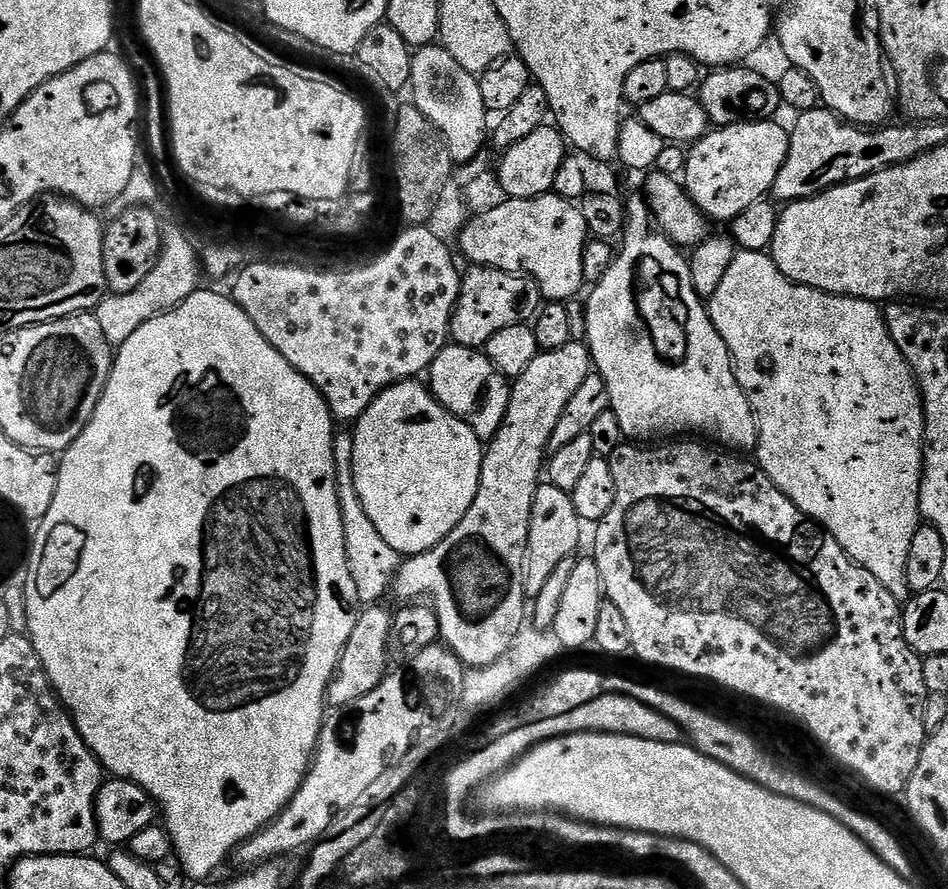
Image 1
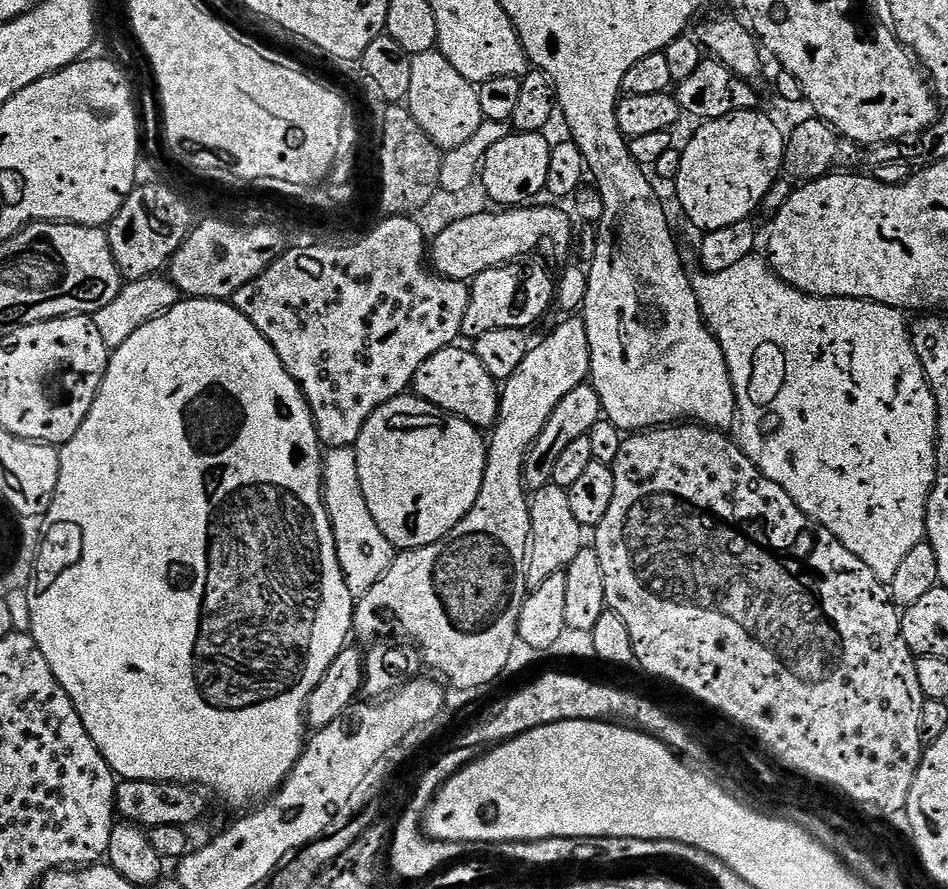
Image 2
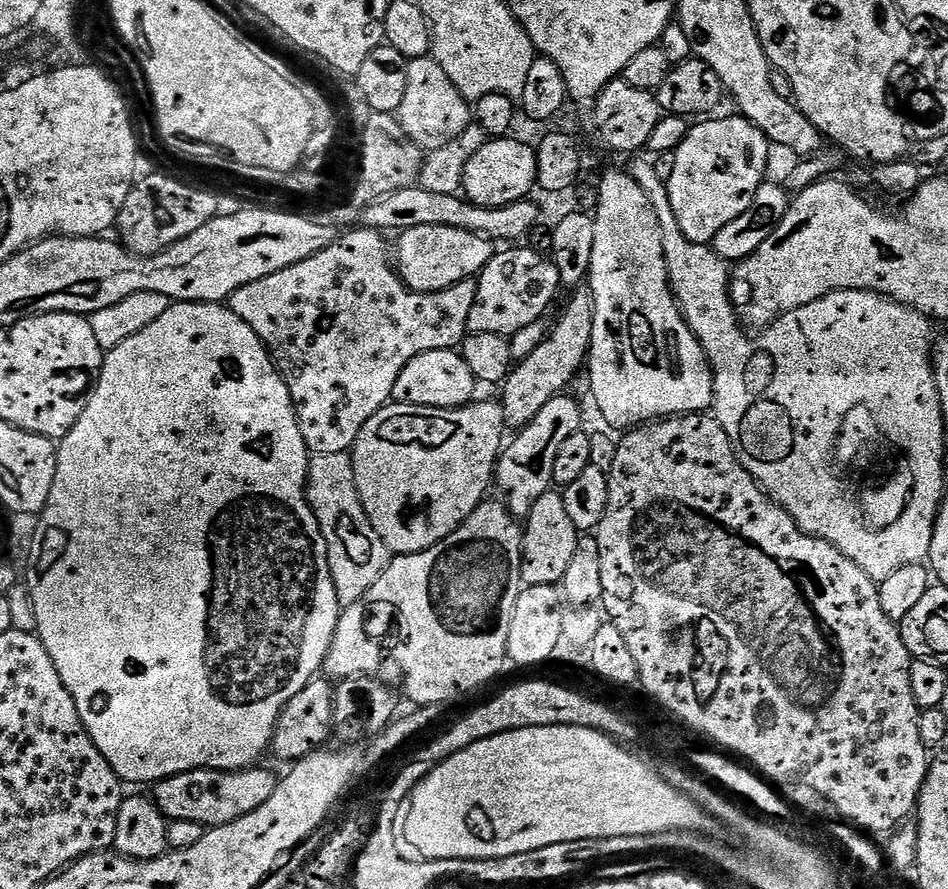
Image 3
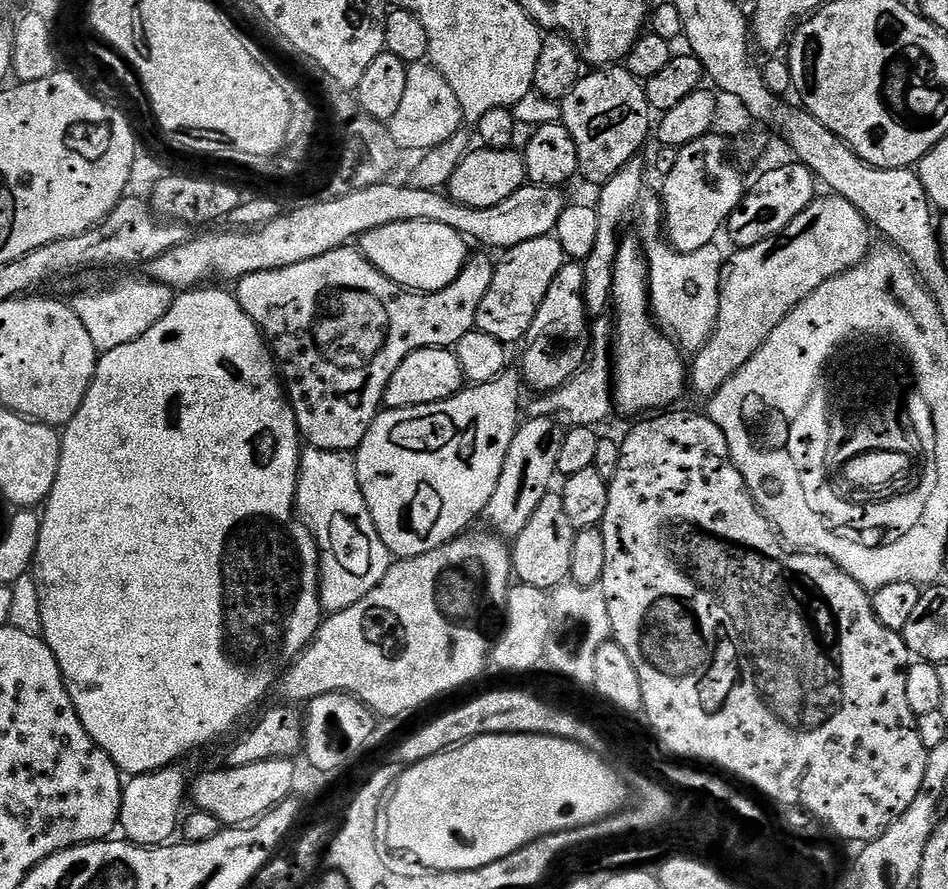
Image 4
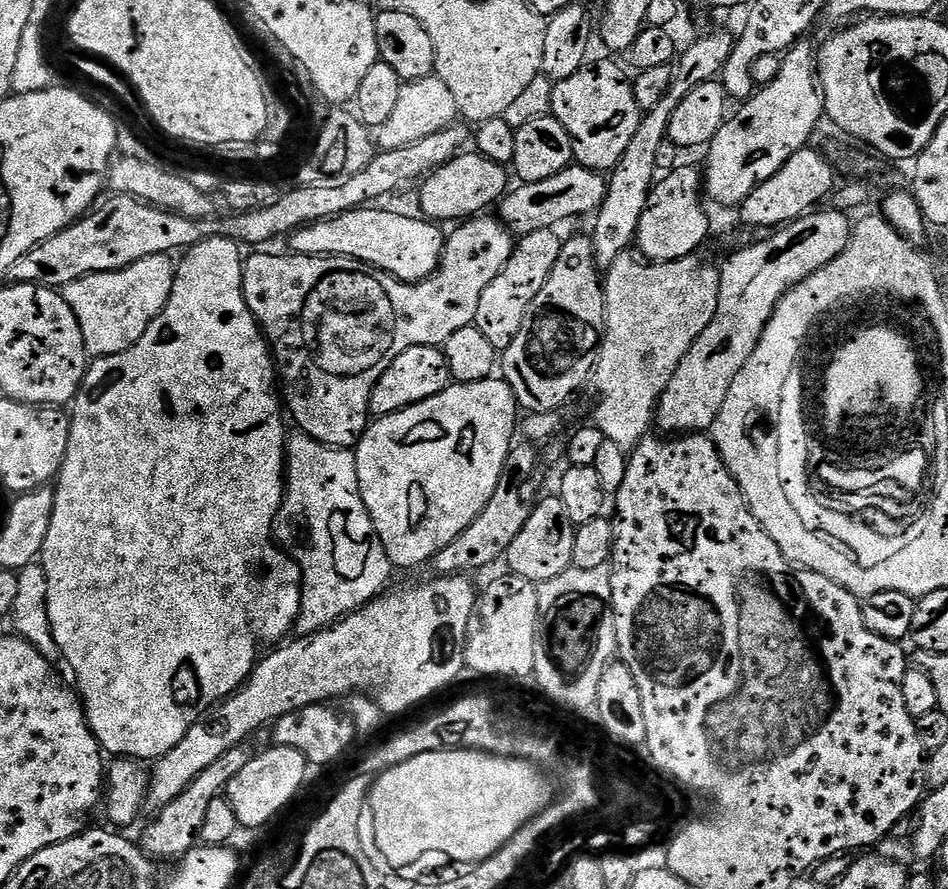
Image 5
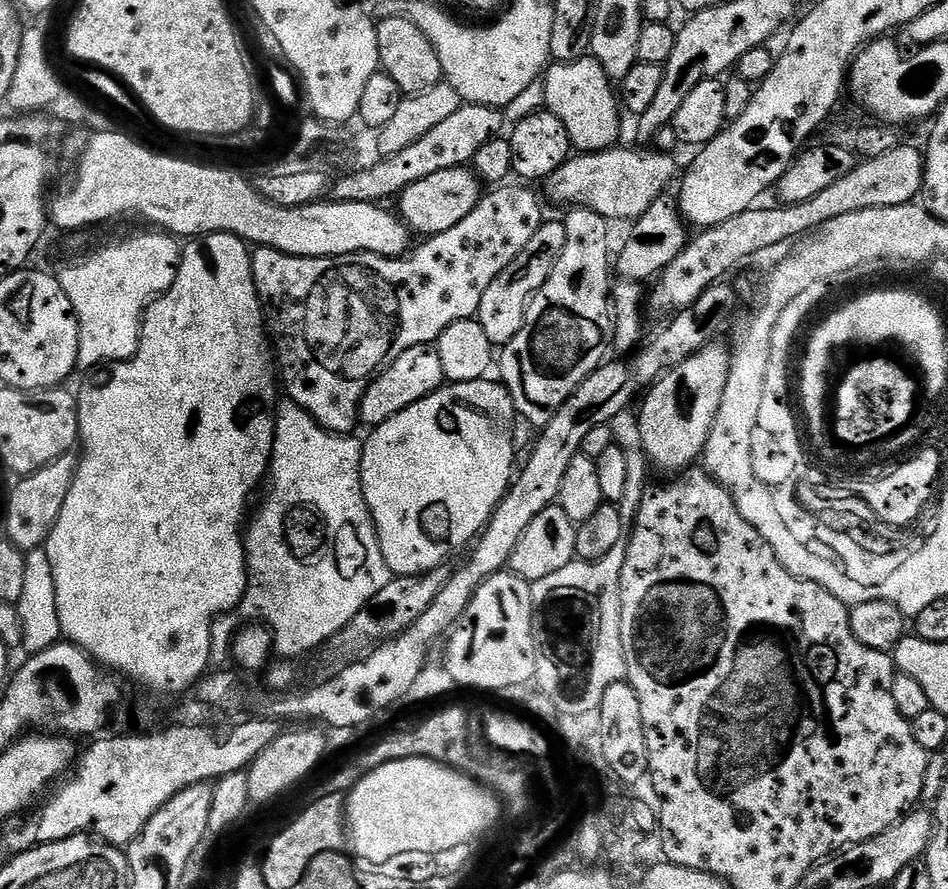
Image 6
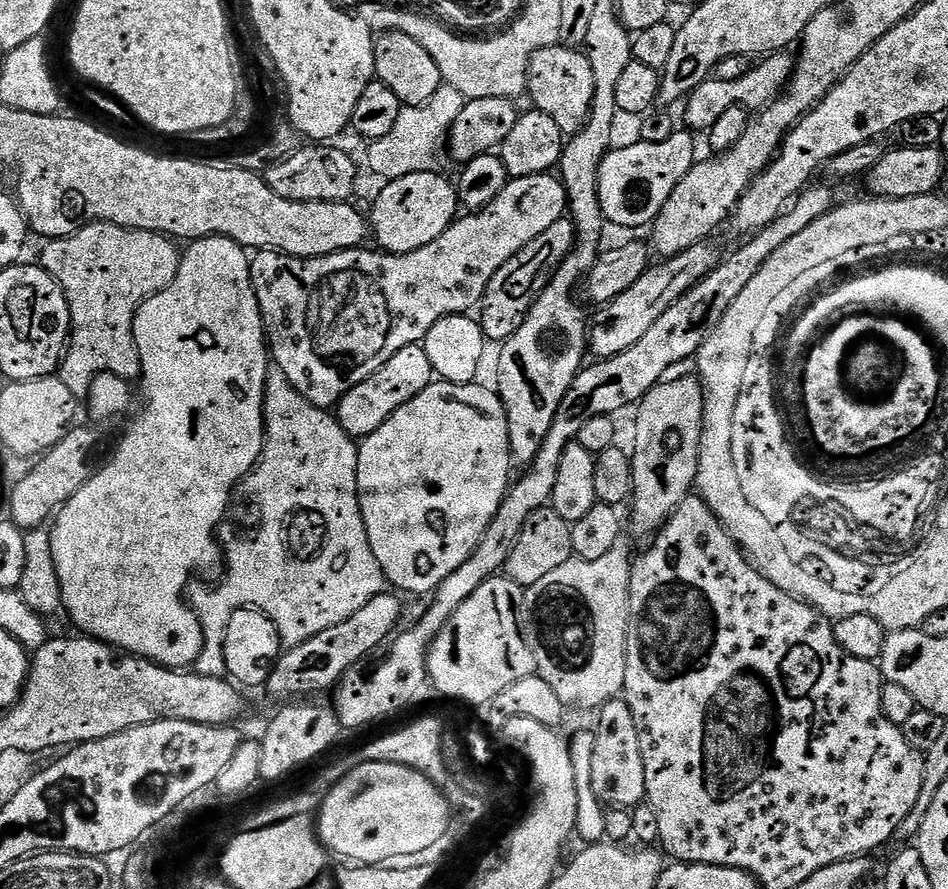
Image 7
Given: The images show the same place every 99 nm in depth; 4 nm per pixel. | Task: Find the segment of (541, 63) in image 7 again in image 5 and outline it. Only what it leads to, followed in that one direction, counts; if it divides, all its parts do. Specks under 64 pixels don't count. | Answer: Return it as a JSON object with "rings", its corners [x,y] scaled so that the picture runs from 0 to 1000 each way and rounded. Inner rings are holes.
{"rings":[[[650,72],[617,74],[610,83],[585,91],[581,129],[601,151],[607,183],[634,196],[645,195],[653,184],[660,173],[660,164],[665,164],[665,155],[673,151],[677,134],[668,91]]]}

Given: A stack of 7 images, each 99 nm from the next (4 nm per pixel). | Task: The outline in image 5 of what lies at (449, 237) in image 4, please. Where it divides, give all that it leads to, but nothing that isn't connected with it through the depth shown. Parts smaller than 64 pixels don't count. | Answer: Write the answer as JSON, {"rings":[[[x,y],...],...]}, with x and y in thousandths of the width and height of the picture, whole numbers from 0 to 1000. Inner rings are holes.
{"rings":[[[401,232],[374,234],[372,238],[338,247],[309,261],[306,267],[307,282],[314,288],[364,288],[370,292],[381,292],[384,297],[393,297],[421,315],[442,317],[458,309],[464,300],[470,269],[464,262],[463,251],[439,243],[404,238]]]}

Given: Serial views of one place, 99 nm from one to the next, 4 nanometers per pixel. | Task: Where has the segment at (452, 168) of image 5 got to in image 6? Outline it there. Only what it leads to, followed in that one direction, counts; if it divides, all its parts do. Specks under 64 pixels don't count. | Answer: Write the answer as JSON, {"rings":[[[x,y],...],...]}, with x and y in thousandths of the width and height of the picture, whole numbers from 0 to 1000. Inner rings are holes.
{"rings":[[[493,188],[465,191],[451,200],[445,200],[445,205],[437,205],[437,209],[422,217],[420,243],[436,262],[444,261],[447,268],[461,265],[475,259],[475,254],[483,254],[483,250],[487,250],[487,245],[500,236],[507,219],[508,204],[501,192]]]}

